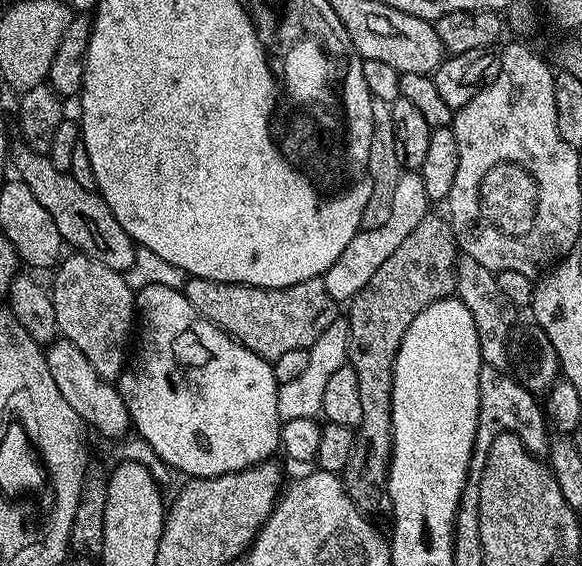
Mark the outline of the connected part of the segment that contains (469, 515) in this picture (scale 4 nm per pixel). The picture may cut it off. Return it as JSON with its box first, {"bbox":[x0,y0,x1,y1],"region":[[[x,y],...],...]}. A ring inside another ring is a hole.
{"bbox":[452,365,549,538],"region":[[[481,365],[480,368],[480,411],[478,412],[478,432],[474,440],[474,450],[468,469],[468,483],[460,497],[460,507],[456,513],[456,527],[452,536],[464,538],[464,522],[480,522],[478,512],[478,488],[480,487],[480,474],[486,464],[486,456],[490,444],[500,434],[517,434],[524,447],[537,456],[543,455],[549,449],[548,426],[545,411],[536,403],[537,395],[522,385],[511,373],[499,370],[493,366]]]}

